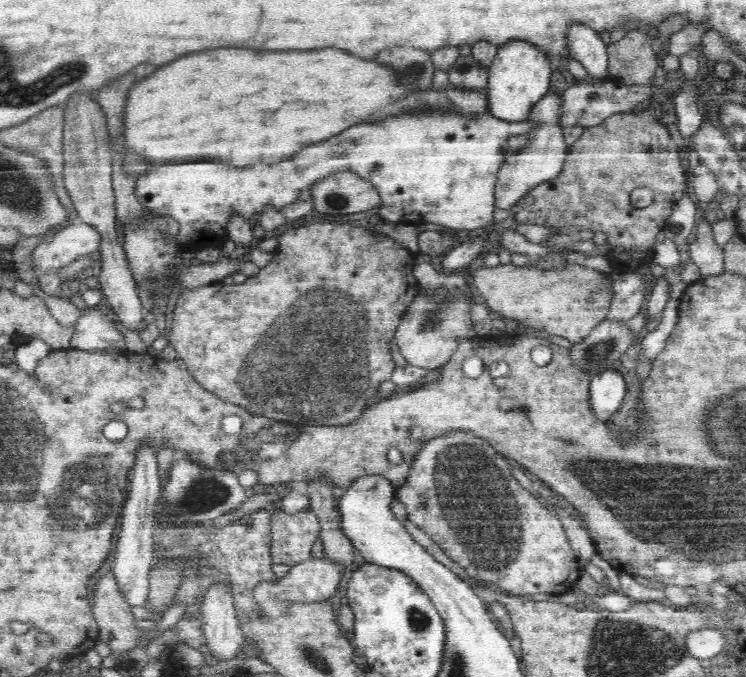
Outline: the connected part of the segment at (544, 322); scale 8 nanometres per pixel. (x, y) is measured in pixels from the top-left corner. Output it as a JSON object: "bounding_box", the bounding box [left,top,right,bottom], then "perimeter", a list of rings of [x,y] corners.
{"bounding_box":[468,263,613,343],"perimeter":[[[513,263],[498,265],[496,267],[478,268],[468,276],[469,286],[482,294],[483,302],[495,315],[502,312],[500,317],[516,319],[526,327],[535,328],[555,336],[567,338],[571,343],[582,342],[584,338],[606,319],[610,310],[613,294],[610,287],[610,274],[606,274],[578,264],[570,264],[554,270],[539,268],[534,263],[525,266],[515,266]]]}

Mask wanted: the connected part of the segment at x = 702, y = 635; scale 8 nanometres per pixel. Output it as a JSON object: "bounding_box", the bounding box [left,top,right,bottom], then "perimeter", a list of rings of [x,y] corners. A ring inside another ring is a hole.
{"bounding_box":[685,627,725,659],"perimeter":[[[704,627],[702,630],[689,632],[685,638],[688,656],[695,659],[711,659],[725,648],[725,638],[721,630]]]}

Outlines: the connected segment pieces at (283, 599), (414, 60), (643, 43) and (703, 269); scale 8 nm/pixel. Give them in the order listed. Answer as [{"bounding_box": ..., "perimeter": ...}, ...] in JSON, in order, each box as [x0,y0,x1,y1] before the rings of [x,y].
[{"bounding_box":[253,557,344,618],"perimeter":[[[310,557],[292,566],[286,576],[278,578],[276,584],[260,584],[253,592],[253,598],[270,618],[282,615],[290,603],[310,603],[333,600],[337,597],[337,588],[344,574],[344,564],[337,560]]]},{"bounding_box":[376,48,436,94],"perimeter":[[[394,48],[386,50],[386,54],[380,54],[376,58],[378,64],[384,64],[398,72],[399,84],[407,89],[407,94],[424,93],[430,88],[432,78],[436,71],[432,66],[432,60],[426,52],[414,50],[414,48]]]},{"bounding_box":[607,32,658,86],"perimeter":[[[633,32],[626,34],[620,40],[611,39],[610,41],[607,46],[609,78],[619,84],[633,84],[634,86],[651,84],[658,66],[657,55],[652,51],[652,36],[646,32],[642,34]]]},{"bounding_box":[689,220,724,276],"perimeter":[[[702,220],[696,228],[696,239],[689,244],[691,259],[698,266],[700,276],[719,275],[724,271],[723,248],[714,241],[713,225]]]}]

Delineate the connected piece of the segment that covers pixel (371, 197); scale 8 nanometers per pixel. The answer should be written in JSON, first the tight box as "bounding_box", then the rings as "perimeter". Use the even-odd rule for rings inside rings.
{"bounding_box":[310,170,381,214],"perimeter":[[[346,170],[330,174],[310,186],[314,208],[322,214],[356,214],[381,206],[376,187],[365,178]]]}

